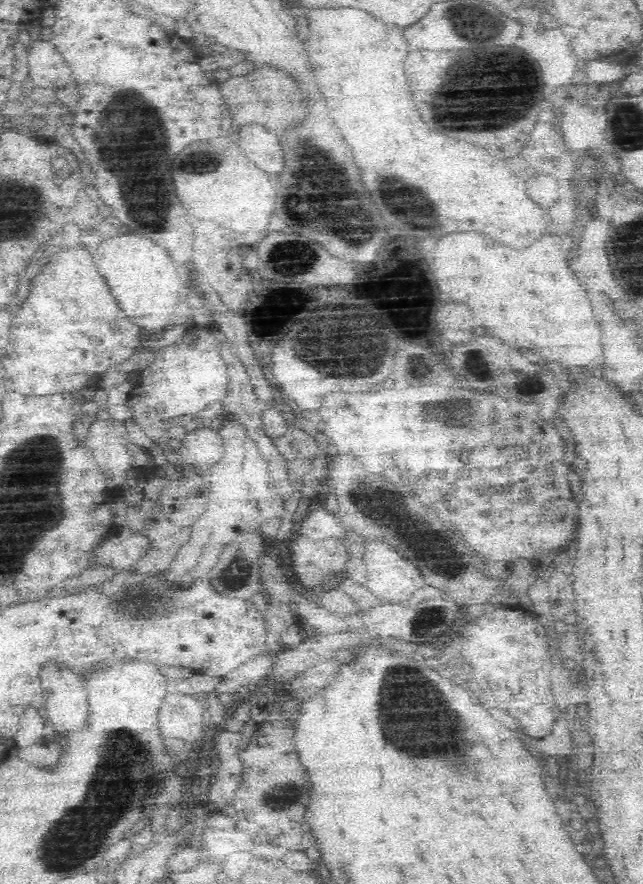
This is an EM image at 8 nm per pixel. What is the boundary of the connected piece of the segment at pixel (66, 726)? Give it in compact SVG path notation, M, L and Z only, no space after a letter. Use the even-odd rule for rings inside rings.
M48 666L43 672L45 702L42 712L51 736L54 736L54 730L56 730L55 737L63 737L70 732L80 732L80 730L90 728L87 689L82 680L84 680L83 673L71 669L57 671L56 667ZM60 732L64 732L64 734L60 734Z

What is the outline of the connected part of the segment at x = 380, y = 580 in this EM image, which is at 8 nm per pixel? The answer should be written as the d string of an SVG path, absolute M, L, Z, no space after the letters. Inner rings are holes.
M362 540L360 544L356 544L357 551L366 562L368 568L368 578L364 582L364 588L378 598L383 604L396 604L396 602L404 602L410 598L412 592L420 590L426 586L420 570L408 562L398 550L394 550L388 542L374 542L374 540Z

